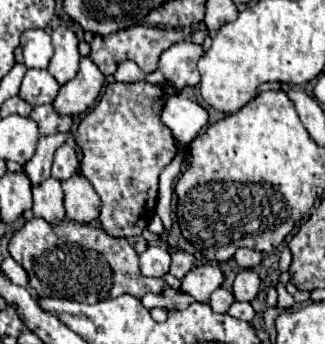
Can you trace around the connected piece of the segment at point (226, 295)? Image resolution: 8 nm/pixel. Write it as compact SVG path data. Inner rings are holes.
M218 288L212 292L212 298L210 298L210 306L214 312L228 312L228 308L232 306L234 298L232 298L232 292L230 290L224 290L224 288Z

